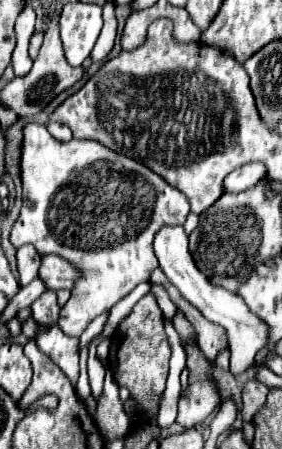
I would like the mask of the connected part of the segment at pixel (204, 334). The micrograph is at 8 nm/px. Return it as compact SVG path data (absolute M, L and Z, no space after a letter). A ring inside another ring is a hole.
M160 267L152 271L150 282L153 284L161 284L169 292L171 300L175 302L175 306L179 306L185 312L185 318L197 330L199 346L201 346L201 350L203 350L203 354L207 358L219 356L223 350L229 350L229 342L227 342L225 330L221 330L221 326L217 326L217 324L209 322L207 318L201 318L201 312L197 312L195 306L189 306L189 302L185 302L185 298L181 298L181 292L169 282L169 278L166 278Z

